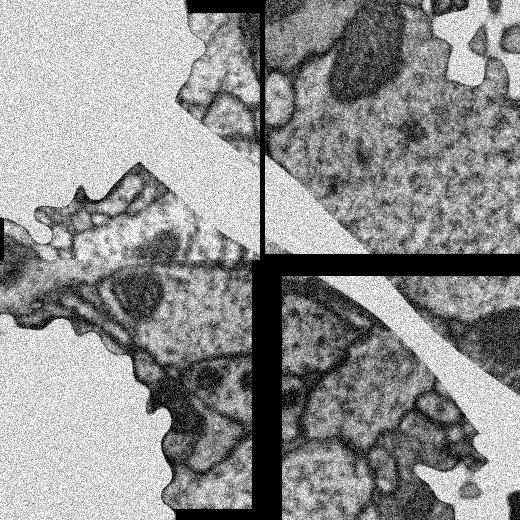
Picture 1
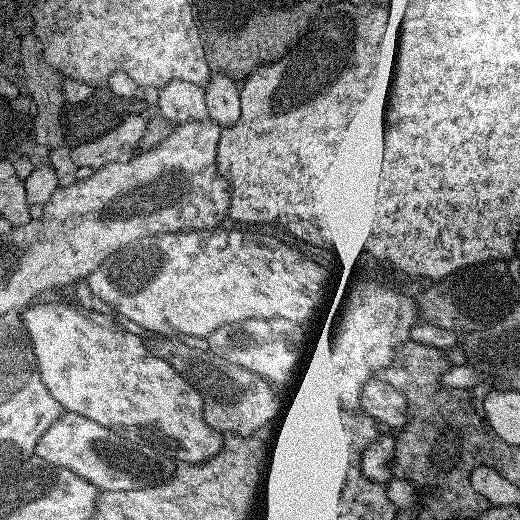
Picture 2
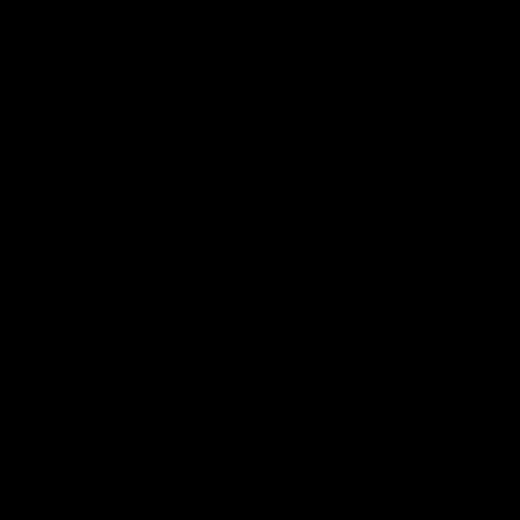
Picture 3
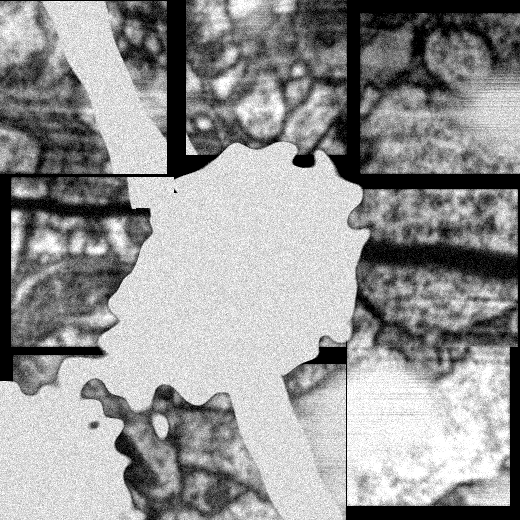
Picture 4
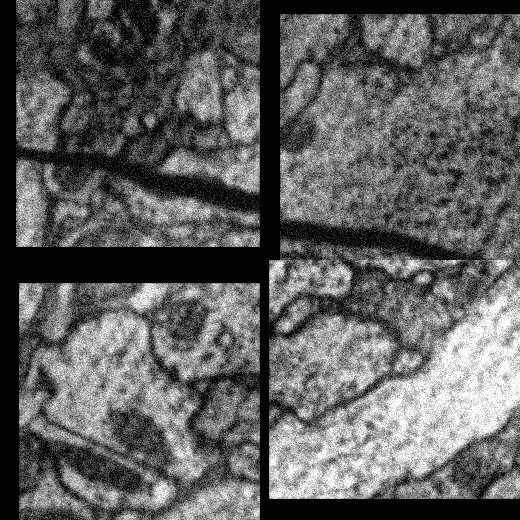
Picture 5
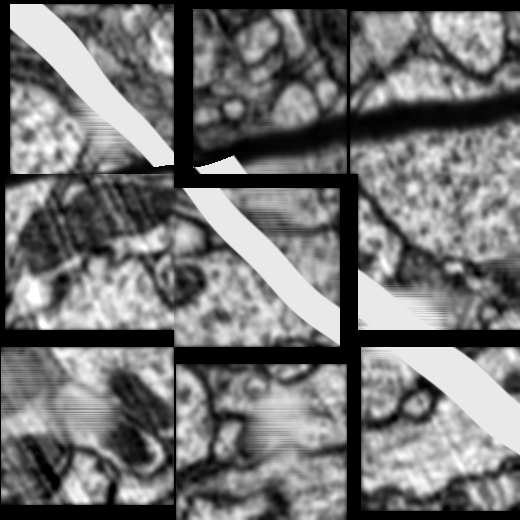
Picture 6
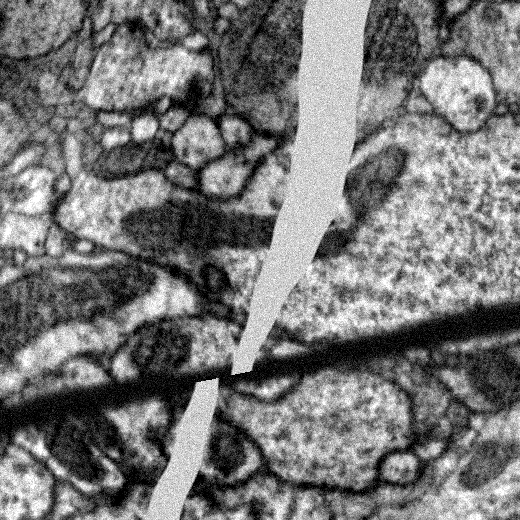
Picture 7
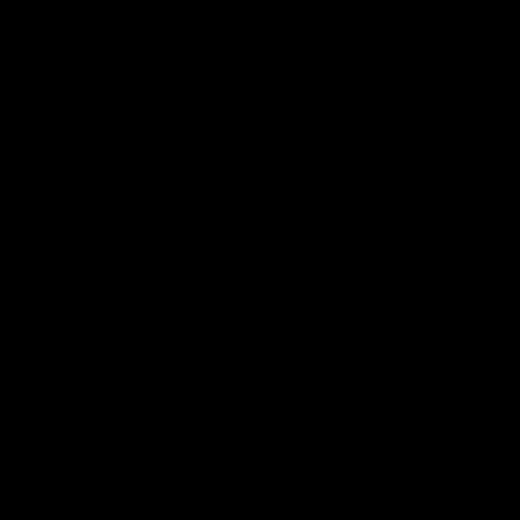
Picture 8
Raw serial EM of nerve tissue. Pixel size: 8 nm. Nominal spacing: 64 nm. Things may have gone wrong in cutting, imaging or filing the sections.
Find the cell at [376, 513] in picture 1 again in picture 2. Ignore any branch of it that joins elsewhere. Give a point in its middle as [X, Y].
[376, 467]

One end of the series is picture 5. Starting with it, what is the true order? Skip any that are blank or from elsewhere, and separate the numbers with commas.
5, 4, 6, 7, 2, 1

